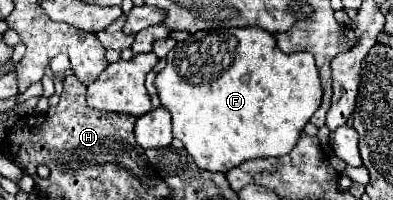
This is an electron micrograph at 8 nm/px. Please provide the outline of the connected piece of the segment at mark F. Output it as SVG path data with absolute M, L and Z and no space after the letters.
M237 27L237 29L207 29L207 31L197 31L193 35L189 35L185 41L175 45L175 51L167 53L167 63L165 67L157 73L155 77L155 89L157 95L161 99L161 105L171 113L173 119L173 137L177 137L183 147L187 149L187 153L193 157L195 163L199 163L199 167L207 169L207 171L221 171L227 173L231 167L247 161L247 159L259 159L259 157L281 157L287 155L287 151L291 151L291 147L297 143L299 133L303 131L303 127L309 123L311 115L317 111L317 107L321 105L321 81L319 81L319 73L315 67L315 59L311 53L283 53L277 47L277 41L271 33L263 31L261 27Z

